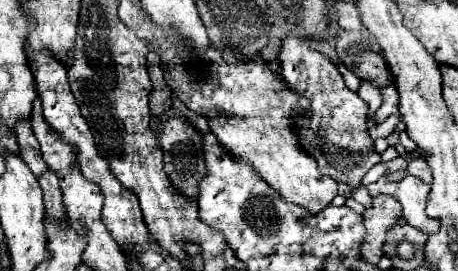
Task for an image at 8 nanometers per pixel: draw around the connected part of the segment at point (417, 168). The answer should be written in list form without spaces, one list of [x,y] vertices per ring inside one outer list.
[[[402,143],[396,145],[396,151],[400,153],[400,157],[404,157],[404,159],[408,161],[406,171],[412,173],[412,175],[416,175],[416,177],[420,177],[426,185],[430,185],[430,181],[432,181],[432,173],[430,173],[430,169],[428,169],[428,163],[426,163],[424,159],[420,159],[420,157],[412,157],[412,153],[406,151]]]

